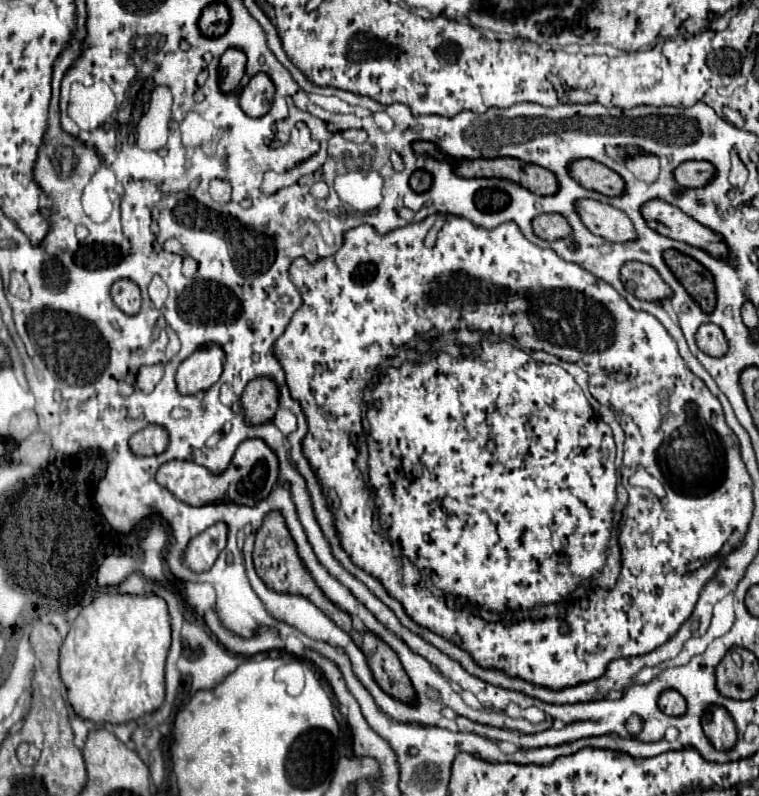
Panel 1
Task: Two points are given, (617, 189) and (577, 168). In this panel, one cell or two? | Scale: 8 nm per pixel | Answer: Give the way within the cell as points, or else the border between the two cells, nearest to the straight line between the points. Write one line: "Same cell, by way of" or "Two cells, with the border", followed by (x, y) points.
Same cell, by way of (617, 186)

